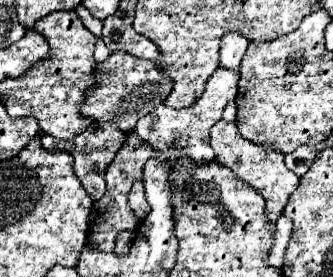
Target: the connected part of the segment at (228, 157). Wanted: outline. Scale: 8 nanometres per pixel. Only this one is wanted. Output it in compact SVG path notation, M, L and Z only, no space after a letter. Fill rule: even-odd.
M219 120L211 128L211 148L215 150L219 164L231 168L231 172L237 178L241 178L247 184L251 184L263 196L267 216L269 216L271 222L275 222L281 216L281 212L283 212L289 196L295 192L295 188L299 184L299 178L285 166L283 154L281 152L273 152L269 148L263 148L263 146L257 146L251 140L243 138L237 132L235 122L227 122L227 120Z

